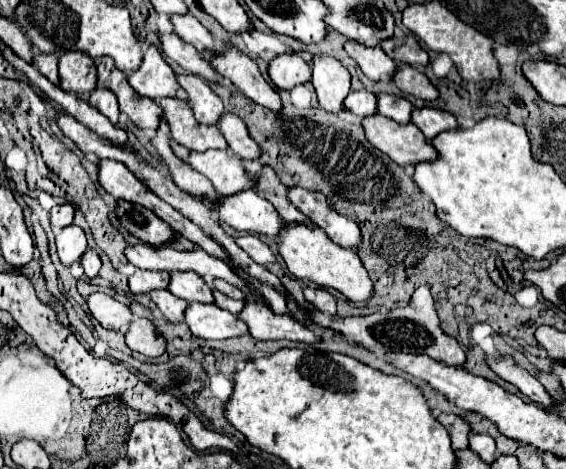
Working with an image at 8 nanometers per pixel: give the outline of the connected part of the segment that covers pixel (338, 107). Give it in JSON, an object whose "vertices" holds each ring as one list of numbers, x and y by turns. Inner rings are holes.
{"vertices":[[314,57,312,67,312,85,318,95,320,107,330,113,346,111,344,99,350,93,350,73,334,57]]}

